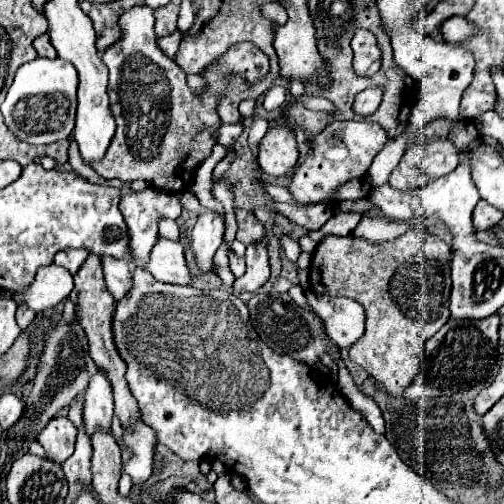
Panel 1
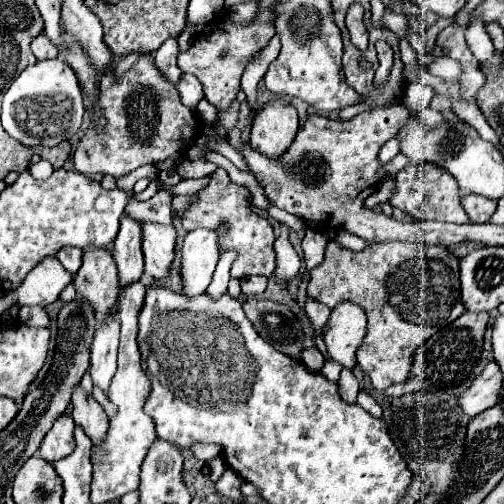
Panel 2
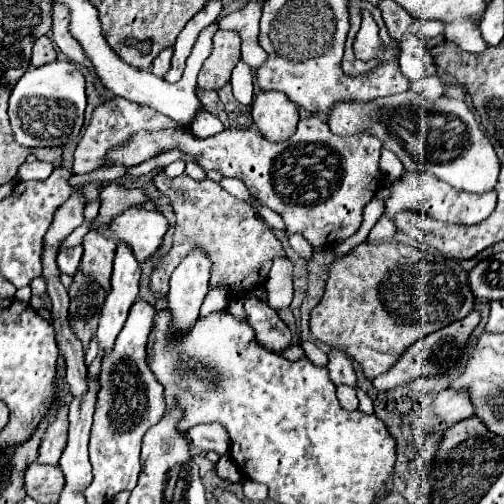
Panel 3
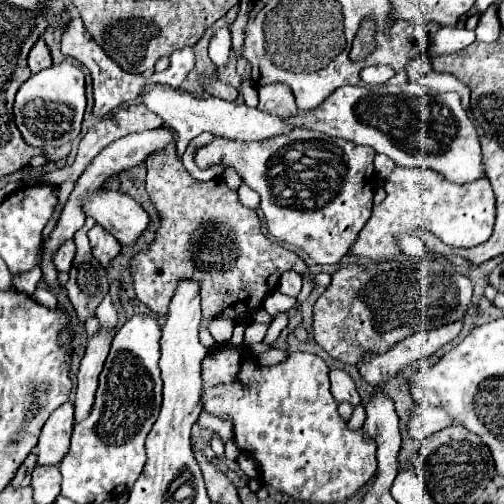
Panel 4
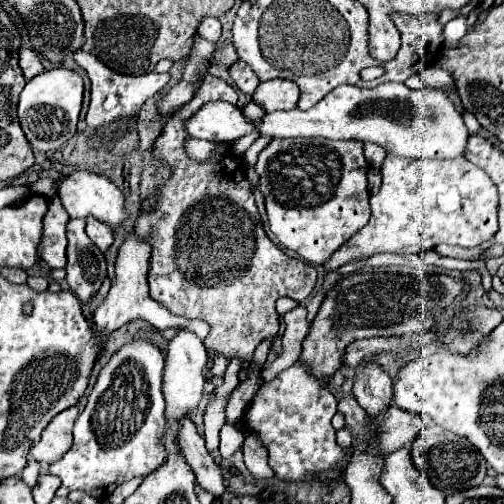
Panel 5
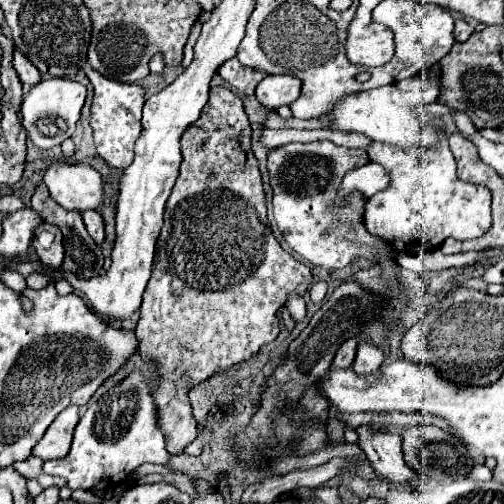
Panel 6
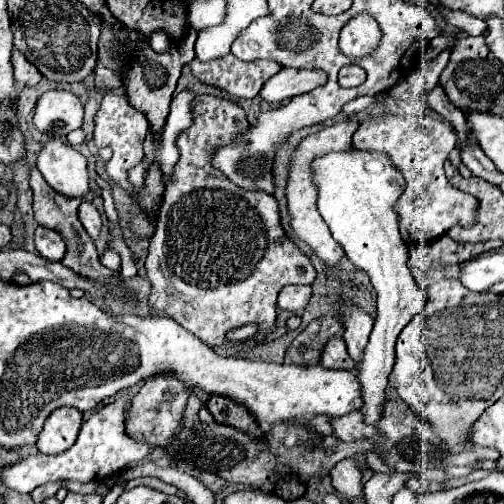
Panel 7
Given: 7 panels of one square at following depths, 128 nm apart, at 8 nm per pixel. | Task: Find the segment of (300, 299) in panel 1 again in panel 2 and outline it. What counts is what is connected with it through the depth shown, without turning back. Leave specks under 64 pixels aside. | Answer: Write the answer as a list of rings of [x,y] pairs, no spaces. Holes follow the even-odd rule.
[[[342,368],[342,374],[340,374],[340,380],[338,380],[338,390],[340,390],[340,396],[354,404],[356,402],[356,394],[358,394],[358,380],[354,378],[352,370],[350,368]]]

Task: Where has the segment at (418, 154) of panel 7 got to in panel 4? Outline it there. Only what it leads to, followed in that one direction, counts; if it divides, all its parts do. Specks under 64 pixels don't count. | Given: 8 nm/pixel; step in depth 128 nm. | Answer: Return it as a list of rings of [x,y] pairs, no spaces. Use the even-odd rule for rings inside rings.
[[[396,166],[390,178],[386,180],[384,188],[386,188],[384,202],[374,206],[372,216],[366,228],[362,228],[354,246],[350,248],[350,254],[368,260],[392,258],[400,252],[394,242],[394,234],[398,232],[414,234],[422,228],[436,234],[444,244],[466,246],[466,248],[482,244],[492,234],[496,196],[488,178],[460,186],[448,182],[444,176],[432,172],[430,168]]]

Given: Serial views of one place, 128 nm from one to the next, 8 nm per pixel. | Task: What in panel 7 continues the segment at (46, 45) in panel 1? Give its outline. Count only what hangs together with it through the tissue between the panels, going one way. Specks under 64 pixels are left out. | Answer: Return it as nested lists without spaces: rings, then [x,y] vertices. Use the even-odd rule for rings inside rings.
[[[18,50],[12,54],[12,66],[14,66],[14,78],[26,86],[36,86],[40,82],[40,72],[36,70],[36,66],[32,66],[24,54],[20,54]]]

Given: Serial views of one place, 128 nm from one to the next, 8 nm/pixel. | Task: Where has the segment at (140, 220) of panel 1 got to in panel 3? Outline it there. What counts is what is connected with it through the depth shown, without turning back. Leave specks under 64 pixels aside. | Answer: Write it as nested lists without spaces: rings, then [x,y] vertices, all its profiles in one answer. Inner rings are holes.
[[[118,242],[114,272],[112,272],[112,290],[102,306],[100,324],[96,332],[96,340],[102,356],[108,356],[108,350],[112,350],[112,344],[116,342],[116,336],[120,334],[126,322],[128,310],[138,298],[140,276],[142,276],[140,262],[136,260],[132,248],[128,248],[128,244],[124,242]]]

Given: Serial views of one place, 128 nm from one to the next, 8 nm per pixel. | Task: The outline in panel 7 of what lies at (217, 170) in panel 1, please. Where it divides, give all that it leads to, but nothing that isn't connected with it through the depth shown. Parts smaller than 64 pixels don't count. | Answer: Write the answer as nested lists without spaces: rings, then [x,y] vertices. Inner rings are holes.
[[[32,168],[32,190],[33,190],[33,208],[34,218],[40,226],[46,226],[46,228],[52,228],[56,230],[58,234],[62,234],[64,242],[66,242],[66,256],[62,260],[64,266],[72,268],[74,272],[86,276],[86,278],[92,278],[92,280],[104,280],[104,282],[110,282],[112,280],[112,270],[104,268],[100,264],[100,258],[98,258],[98,252],[96,252],[96,246],[94,246],[94,240],[88,236],[88,232],[84,232],[84,226],[80,224],[78,216],[76,216],[76,208],[80,206],[80,198],[64,198],[60,194],[56,194],[48,184],[46,180],[40,176],[40,172],[36,168]]]

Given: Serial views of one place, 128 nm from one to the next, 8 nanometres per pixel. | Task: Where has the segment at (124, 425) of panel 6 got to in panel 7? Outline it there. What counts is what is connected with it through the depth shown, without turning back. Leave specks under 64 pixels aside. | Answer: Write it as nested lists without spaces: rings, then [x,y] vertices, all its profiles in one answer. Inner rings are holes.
[[[118,398],[116,402],[110,402],[96,410],[80,428],[76,444],[58,454],[58,456],[30,456],[18,464],[12,464],[10,468],[4,468],[2,480],[6,482],[8,488],[18,490],[18,492],[32,492],[34,488],[46,484],[46,482],[56,482],[56,480],[76,480],[76,482],[102,482],[108,480],[116,474],[120,474],[128,464],[142,462],[148,458],[152,452],[152,444],[148,444],[144,438],[134,438],[128,436],[128,430],[124,428],[124,416],[128,416],[128,404],[132,404],[126,398]]]

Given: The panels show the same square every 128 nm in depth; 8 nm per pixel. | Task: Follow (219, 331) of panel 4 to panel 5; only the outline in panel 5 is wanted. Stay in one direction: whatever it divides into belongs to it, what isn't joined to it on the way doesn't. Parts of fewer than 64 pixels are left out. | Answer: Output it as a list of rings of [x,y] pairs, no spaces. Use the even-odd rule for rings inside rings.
[[[130,234],[124,240],[124,244],[120,246],[118,258],[116,258],[116,278],[114,278],[114,284],[112,284],[106,300],[94,312],[94,326],[98,328],[98,334],[100,334],[102,342],[106,340],[106,336],[110,336],[114,330],[118,330],[122,324],[126,324],[126,322],[130,322],[134,318],[148,320],[158,330],[168,330],[168,328],[176,327],[187,328],[192,330],[201,340],[205,339],[210,332],[210,326],[206,322],[198,319],[190,320],[182,316],[172,316],[166,308],[162,308],[158,302],[154,302],[148,296],[148,286],[146,286],[148,256],[150,256],[150,246],[140,242],[134,234]]]

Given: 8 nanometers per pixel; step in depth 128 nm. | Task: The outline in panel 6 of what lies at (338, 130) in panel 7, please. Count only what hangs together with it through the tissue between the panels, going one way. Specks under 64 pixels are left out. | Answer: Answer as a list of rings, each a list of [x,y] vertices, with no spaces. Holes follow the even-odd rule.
[[[330,140],[310,144],[292,142],[274,148],[268,154],[268,174],[274,190],[274,220],[288,246],[310,264],[338,270],[348,266],[352,260],[376,264],[382,256],[390,256],[388,246],[380,242],[380,238],[370,236],[364,228],[364,196],[352,192],[352,196],[346,196],[340,206],[334,206],[344,172],[364,164],[368,164],[368,154],[364,150],[342,148]]]

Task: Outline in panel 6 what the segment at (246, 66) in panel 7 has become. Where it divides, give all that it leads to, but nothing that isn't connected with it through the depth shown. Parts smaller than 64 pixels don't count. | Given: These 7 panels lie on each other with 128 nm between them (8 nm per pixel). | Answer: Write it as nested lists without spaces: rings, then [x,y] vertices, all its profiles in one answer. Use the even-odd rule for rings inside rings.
[[[236,58],[224,62],[218,72],[222,74],[222,78],[224,78],[226,82],[230,82],[234,88],[238,88],[238,90],[244,92],[244,94],[254,94],[256,86],[258,86],[258,84],[262,82],[262,78],[264,78],[262,72],[242,66]]]

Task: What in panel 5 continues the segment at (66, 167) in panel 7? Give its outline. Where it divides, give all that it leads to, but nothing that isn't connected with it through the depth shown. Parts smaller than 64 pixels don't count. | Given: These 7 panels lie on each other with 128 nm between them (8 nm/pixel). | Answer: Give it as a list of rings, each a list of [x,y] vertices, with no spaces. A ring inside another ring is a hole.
[[[74,172],[60,182],[58,196],[62,200],[62,206],[70,214],[70,218],[94,216],[96,220],[110,224],[110,226],[120,226],[124,220],[128,220],[128,210],[124,206],[124,194],[106,176],[98,176],[92,172]]]

